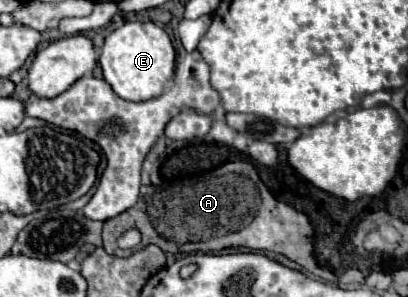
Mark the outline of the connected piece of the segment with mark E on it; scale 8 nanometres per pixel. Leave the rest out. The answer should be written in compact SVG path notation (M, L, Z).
M124 22L120 28L112 30L102 46L100 66L104 70L104 80L112 90L124 100L150 100L164 92L166 82L174 76L176 52L172 48L170 36L154 22Z

